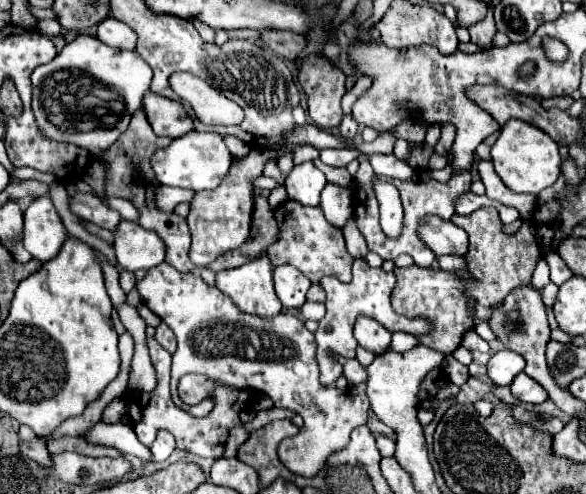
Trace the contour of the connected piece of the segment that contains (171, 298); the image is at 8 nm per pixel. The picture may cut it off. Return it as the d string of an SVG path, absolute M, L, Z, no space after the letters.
M169 263L149 269L137 283L137 291L143 303L157 313L177 337L177 351L173 353L171 367L171 393L173 401L185 407L187 413L205 417L213 409L213 399L205 399L197 405L183 405L177 385L185 373L207 375L229 389L253 387L269 395L275 407L291 409L305 421L295 437L284 439L278 447L283 465L303 477L313 477L323 467L325 459L349 441L351 431L367 423L369 399L365 395L365 383L343 389L321 385L315 361L315 337L305 329L299 317L283 313L273 319L261 319L261 327L229 327L229 323L245 321L245 313L241 313L217 287L209 287L199 275L179 273Z

